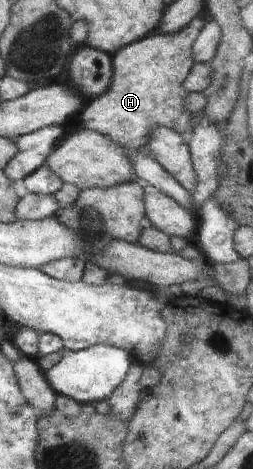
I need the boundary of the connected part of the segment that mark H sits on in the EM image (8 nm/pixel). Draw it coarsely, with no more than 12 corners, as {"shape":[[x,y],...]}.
{"shape":[[197,16],[112,54],[85,128],[152,156],[155,127],[188,141],[183,82]]}

